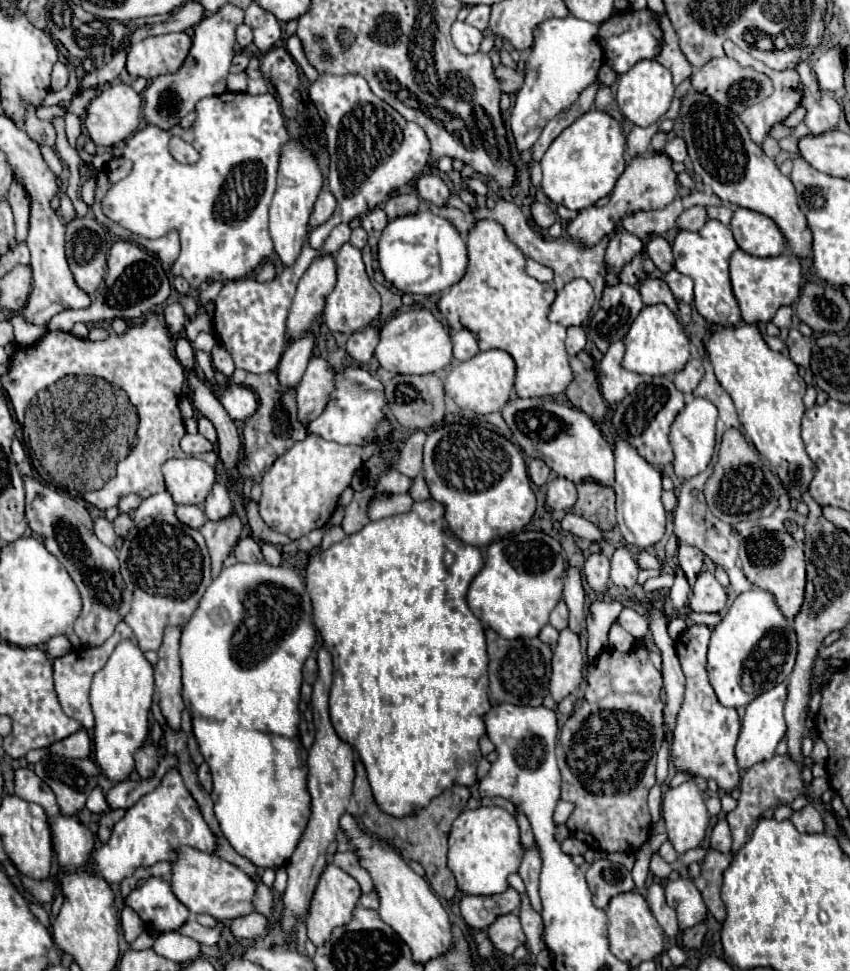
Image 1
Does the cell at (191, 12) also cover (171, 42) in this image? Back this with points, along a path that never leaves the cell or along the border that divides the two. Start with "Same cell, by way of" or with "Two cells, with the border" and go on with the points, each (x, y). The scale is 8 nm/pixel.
Two cells, with the border (129, 43), (138, 42), (142, 39), (151, 36), (165, 35), (166, 33), (191, 33)

